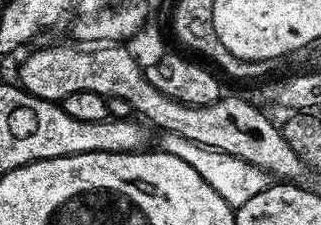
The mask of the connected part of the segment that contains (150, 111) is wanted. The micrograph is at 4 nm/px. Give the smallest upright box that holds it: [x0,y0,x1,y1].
[17,43,305,181]

